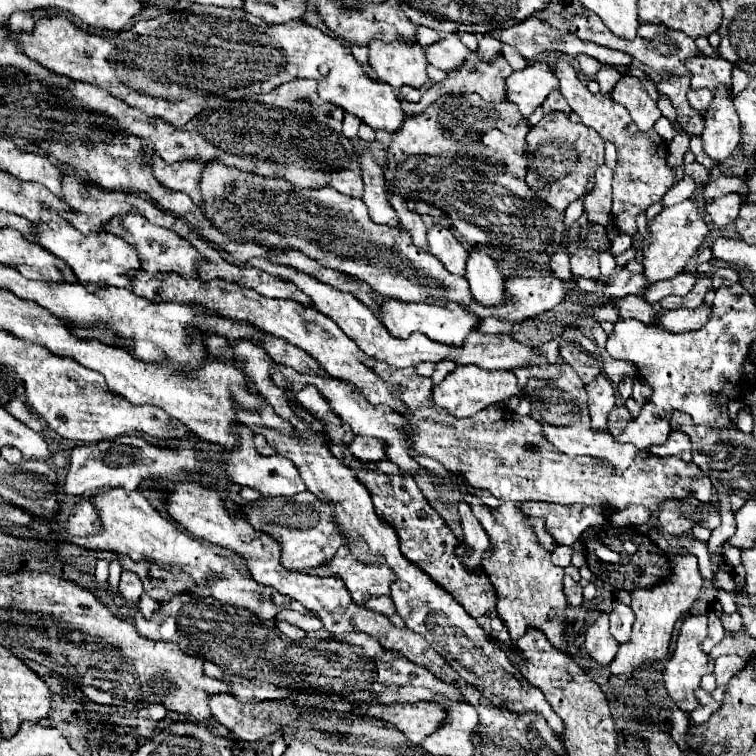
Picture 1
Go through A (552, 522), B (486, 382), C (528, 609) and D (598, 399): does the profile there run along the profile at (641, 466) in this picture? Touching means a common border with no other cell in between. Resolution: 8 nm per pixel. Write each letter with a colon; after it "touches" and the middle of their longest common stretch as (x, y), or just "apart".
A: touches (563, 503)
B: touches (452, 414)
C: touches (510, 501)
D: apart

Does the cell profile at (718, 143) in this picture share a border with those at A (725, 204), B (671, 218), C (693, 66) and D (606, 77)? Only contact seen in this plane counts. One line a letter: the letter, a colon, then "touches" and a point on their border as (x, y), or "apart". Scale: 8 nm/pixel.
A: apart
B: apart
C: touches (722, 85)
D: apart

